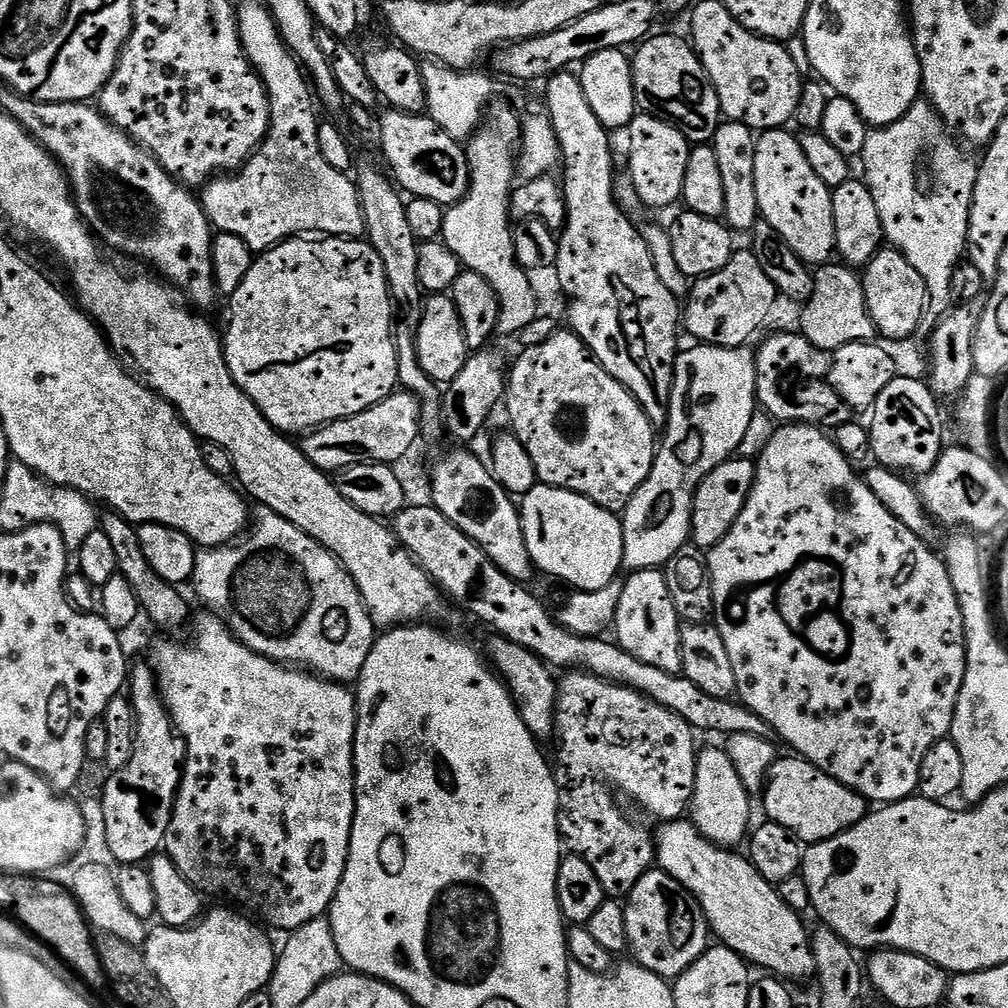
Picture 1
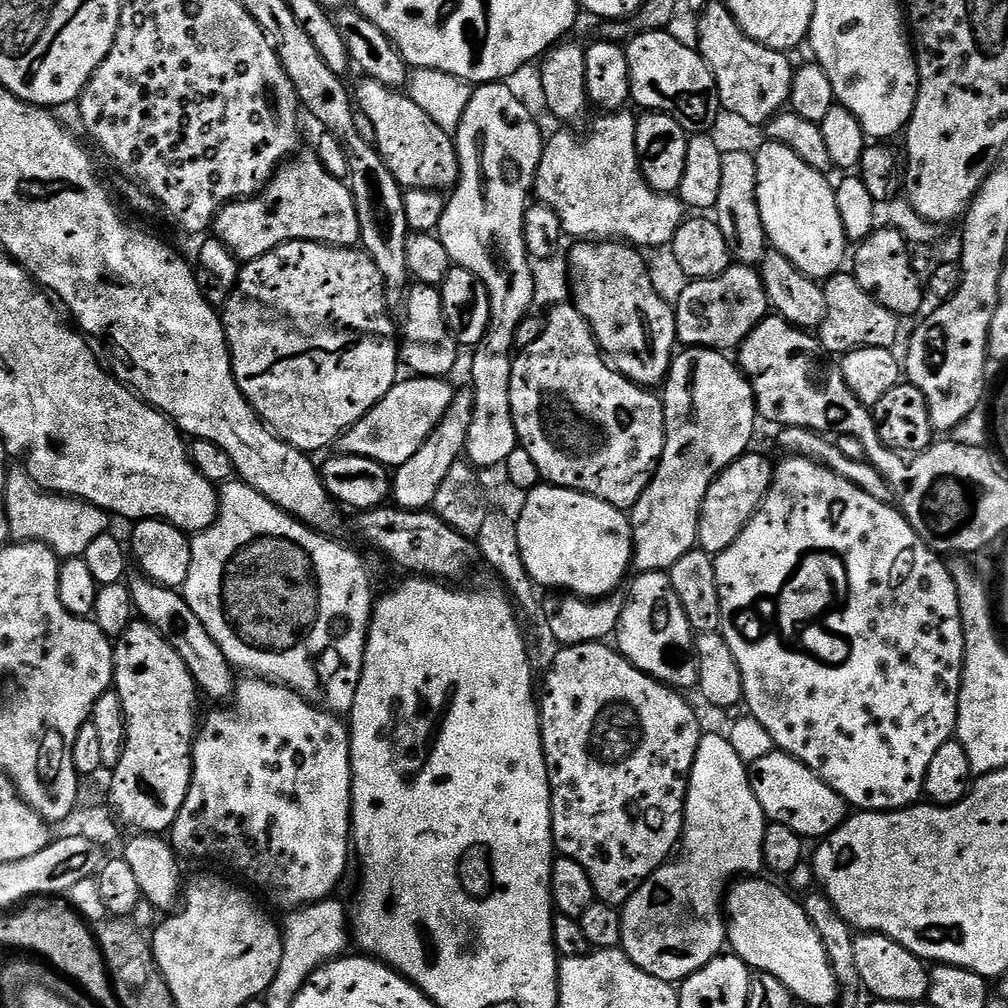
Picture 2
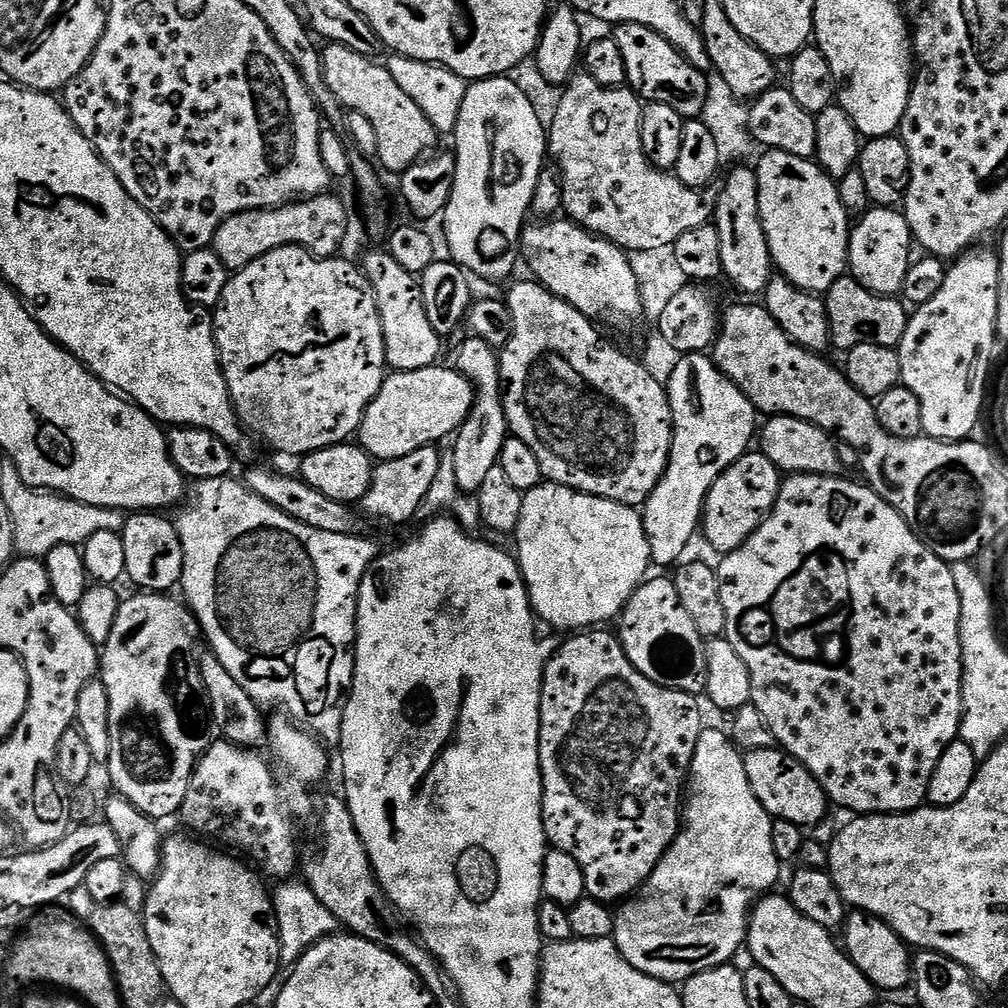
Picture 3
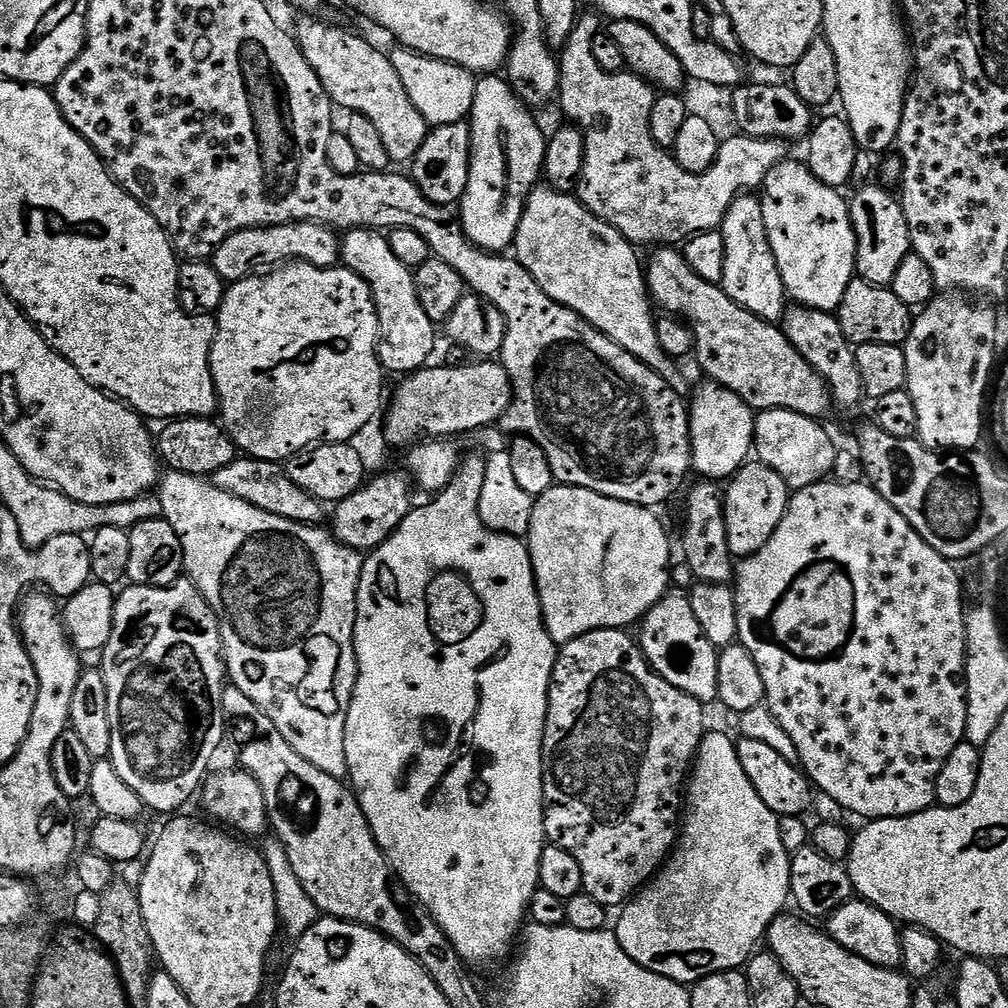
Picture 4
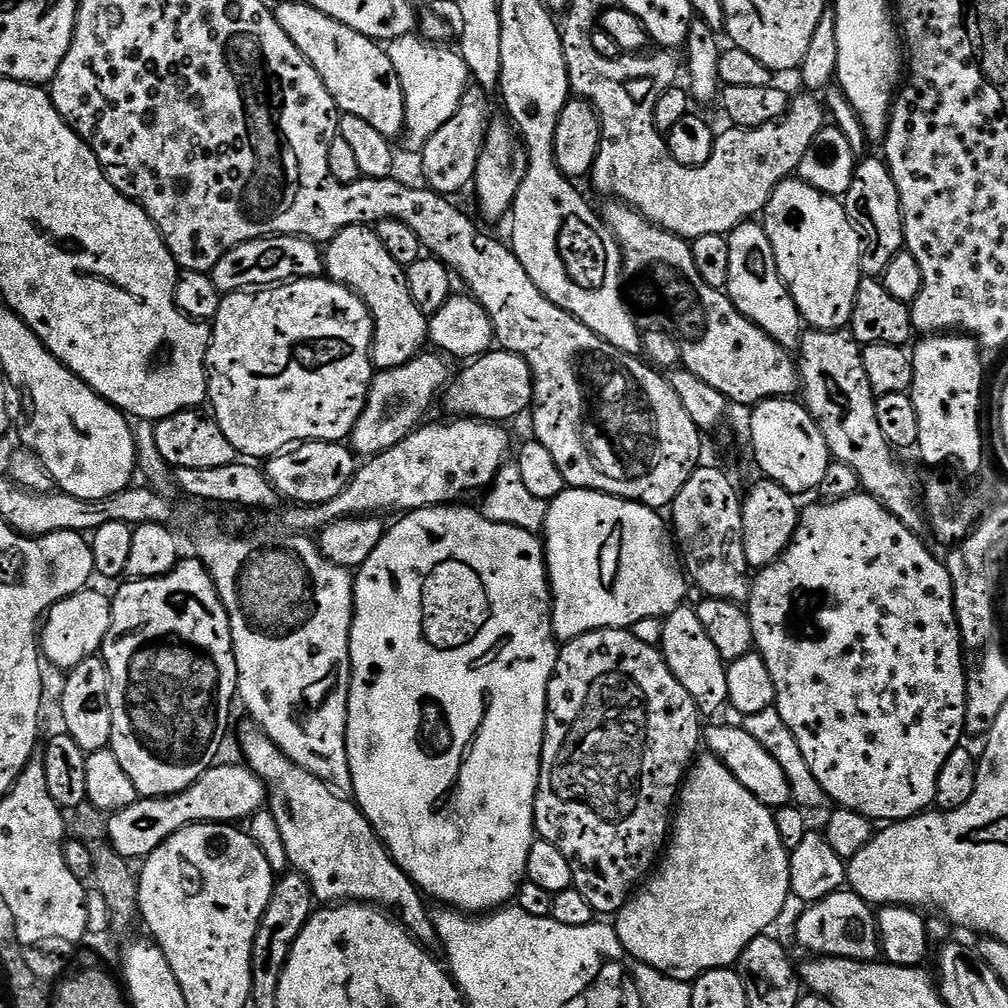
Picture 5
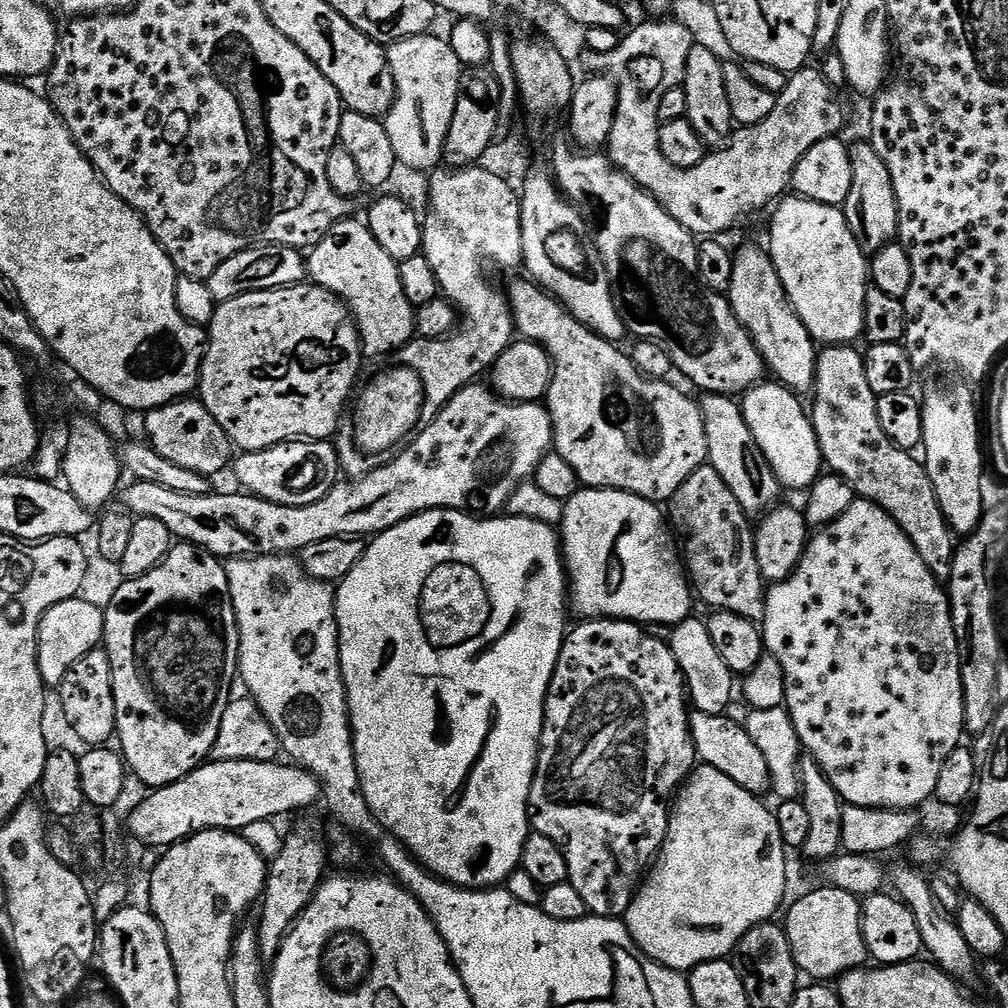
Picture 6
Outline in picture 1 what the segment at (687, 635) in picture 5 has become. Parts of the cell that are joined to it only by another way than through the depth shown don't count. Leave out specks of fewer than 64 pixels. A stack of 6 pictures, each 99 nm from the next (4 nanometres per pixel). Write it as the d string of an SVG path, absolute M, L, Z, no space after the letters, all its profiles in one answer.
M655 568L633 571L625 579L622 596L618 601L614 623L615 643L622 650L634 654L642 662L650 662L650 666L658 666L658 670L679 673L682 669L682 638L680 637L681 620L674 610L674 602L670 598L670 590L666 590L666 578L663 571Z

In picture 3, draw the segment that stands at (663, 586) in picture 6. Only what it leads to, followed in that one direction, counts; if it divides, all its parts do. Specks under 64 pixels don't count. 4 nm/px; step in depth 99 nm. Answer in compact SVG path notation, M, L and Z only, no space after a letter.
M542 482L534 490L523 493L521 502L521 517L518 518L514 531L516 548L514 555L520 565L520 572L524 575L524 585L528 588L528 597L532 600L532 611L541 621L544 620L552 628L576 628L572 630L588 630L593 626L604 626L607 620L615 621L623 612L630 598L637 592L640 585L649 579L648 567L653 567L651 542L644 529L644 517L635 507L619 504L613 500L603 500L601 496L589 496L587 492L576 492L573 488L563 488L560 484Z

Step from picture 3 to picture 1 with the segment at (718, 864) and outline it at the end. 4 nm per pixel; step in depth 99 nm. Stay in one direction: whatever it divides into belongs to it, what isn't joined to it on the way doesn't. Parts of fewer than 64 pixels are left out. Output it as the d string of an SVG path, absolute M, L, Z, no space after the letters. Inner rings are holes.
M718 746L703 747L697 753L696 781L690 805L692 823L699 827L706 839L722 848L735 849L745 843L750 832L748 823L752 820L752 804L748 800L751 800L750 793L746 786L742 786L742 778L738 778L738 770L734 770L734 762L730 762L727 752ZM650 870L626 897L626 934L635 963L665 978L682 975L710 947L710 929L702 906L670 874Z

